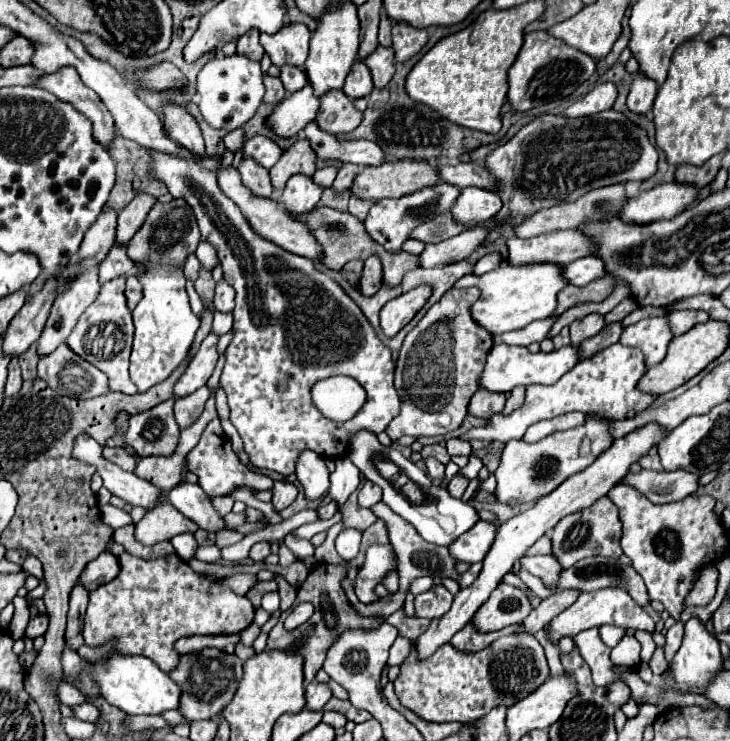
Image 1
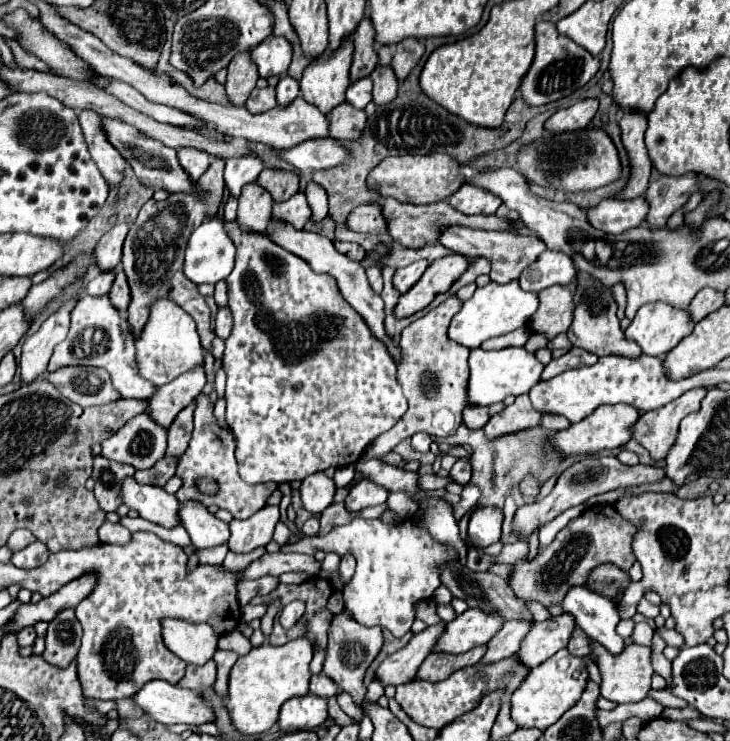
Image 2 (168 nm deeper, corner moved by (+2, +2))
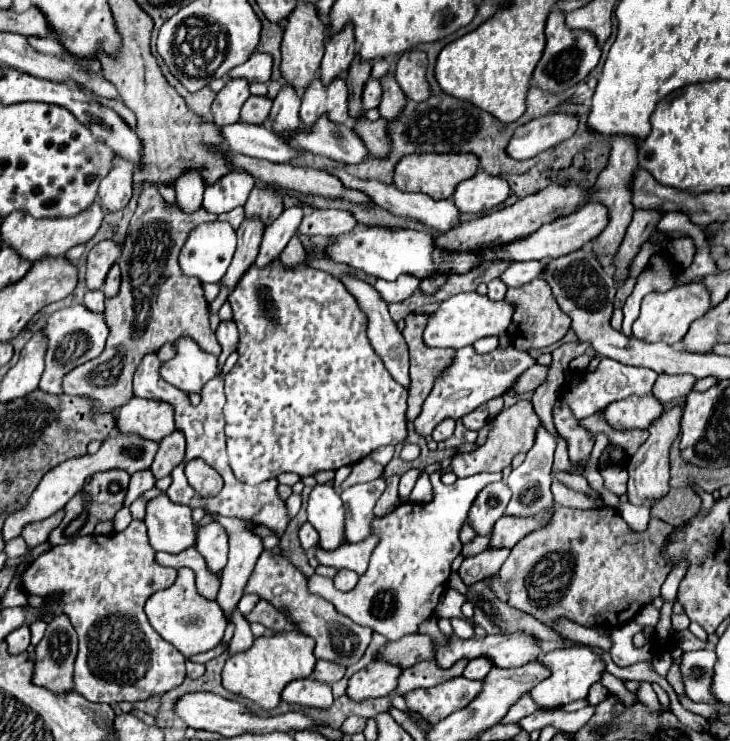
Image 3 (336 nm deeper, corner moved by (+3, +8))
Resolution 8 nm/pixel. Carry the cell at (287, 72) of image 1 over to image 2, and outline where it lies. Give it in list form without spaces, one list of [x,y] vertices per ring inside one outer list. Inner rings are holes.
[[[281,77],[279,85],[277,85],[277,105],[285,107],[289,103],[293,103],[299,97],[299,83],[291,77]]]

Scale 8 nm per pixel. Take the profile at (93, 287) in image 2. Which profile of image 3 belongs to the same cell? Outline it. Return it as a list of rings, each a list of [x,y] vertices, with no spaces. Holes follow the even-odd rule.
[[[94,289],[94,291],[86,291],[84,295],[84,305],[88,305],[92,311],[104,311],[104,293],[100,289]]]

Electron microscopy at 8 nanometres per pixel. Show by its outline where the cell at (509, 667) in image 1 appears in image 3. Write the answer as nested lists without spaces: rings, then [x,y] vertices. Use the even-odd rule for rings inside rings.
[[[464,675],[448,679],[430,689],[414,689],[404,695],[404,701],[410,711],[420,713],[432,725],[452,715],[454,711],[466,707],[480,691],[484,681],[472,681]]]

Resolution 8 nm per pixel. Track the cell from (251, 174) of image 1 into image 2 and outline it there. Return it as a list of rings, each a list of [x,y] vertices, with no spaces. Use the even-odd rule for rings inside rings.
[[[257,183],[245,185],[239,199],[237,223],[245,231],[265,235],[271,219],[271,207],[273,207],[273,201],[265,189],[261,189]]]

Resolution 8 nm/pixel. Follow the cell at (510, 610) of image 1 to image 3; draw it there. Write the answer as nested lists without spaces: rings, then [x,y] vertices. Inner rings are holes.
[[[412,633],[406,635],[404,639],[390,641],[386,647],[380,649],[378,657],[398,663],[402,669],[408,669],[418,661],[434,659],[434,653],[436,653],[436,641],[430,635]]]

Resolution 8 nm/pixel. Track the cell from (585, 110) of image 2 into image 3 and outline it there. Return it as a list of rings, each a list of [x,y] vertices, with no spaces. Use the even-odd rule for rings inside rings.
[[[550,113],[518,127],[508,145],[508,155],[514,159],[528,159],[548,147],[570,139],[578,129],[578,115]]]

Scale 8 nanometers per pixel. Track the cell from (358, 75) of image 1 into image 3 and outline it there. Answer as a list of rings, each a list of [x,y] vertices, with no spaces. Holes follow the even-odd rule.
[[[368,79],[368,83],[364,85],[364,91],[362,91],[362,105],[364,109],[374,109],[378,107],[380,103],[380,95],[382,95],[382,87],[376,79]]]

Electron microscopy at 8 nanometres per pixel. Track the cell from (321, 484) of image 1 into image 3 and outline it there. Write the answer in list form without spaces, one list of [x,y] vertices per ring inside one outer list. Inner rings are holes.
[[[316,483],[312,487],[310,497],[308,497],[306,511],[308,511],[308,523],[312,523],[320,535],[320,547],[322,549],[336,549],[344,537],[344,507],[342,507],[342,501],[340,501],[340,495],[336,493],[336,489],[330,485]]]

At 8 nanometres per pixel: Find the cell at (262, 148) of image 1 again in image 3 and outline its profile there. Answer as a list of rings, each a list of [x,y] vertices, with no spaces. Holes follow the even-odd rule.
[[[230,169],[222,179],[208,185],[202,205],[212,213],[224,213],[238,205],[244,205],[248,193],[256,185],[256,179],[244,169]]]

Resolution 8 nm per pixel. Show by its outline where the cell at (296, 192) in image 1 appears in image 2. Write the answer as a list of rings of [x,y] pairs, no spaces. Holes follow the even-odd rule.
[[[295,193],[285,203],[273,203],[273,219],[289,223],[295,229],[303,229],[309,217],[311,217],[311,209],[305,199],[305,193]]]

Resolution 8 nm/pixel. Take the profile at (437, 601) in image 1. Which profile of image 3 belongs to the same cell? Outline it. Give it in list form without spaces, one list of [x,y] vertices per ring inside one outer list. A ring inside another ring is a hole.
[[[456,617],[456,619],[450,619],[450,623],[452,623],[452,629],[454,629],[454,635],[458,635],[460,639],[470,639],[470,637],[474,637],[472,627],[470,627],[464,619]]]

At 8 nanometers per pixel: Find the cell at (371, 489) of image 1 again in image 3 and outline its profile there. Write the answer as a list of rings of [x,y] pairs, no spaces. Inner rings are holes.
[[[374,479],[368,483],[356,483],[340,493],[346,507],[346,539],[350,543],[360,543],[368,537],[368,523],[374,519],[374,503],[382,495],[386,483],[384,479]]]

